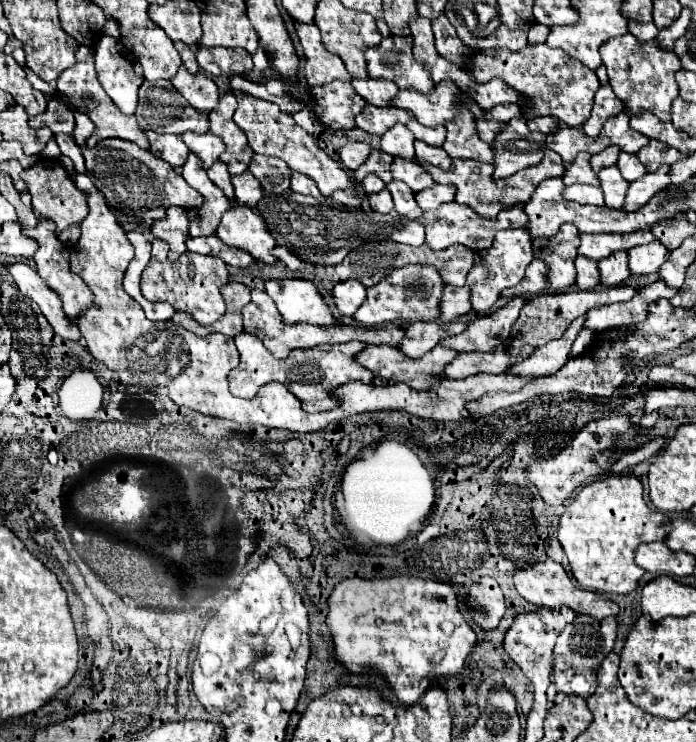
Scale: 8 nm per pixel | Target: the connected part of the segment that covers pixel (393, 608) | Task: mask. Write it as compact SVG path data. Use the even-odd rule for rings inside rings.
M388 577L388 579L342 579L334 585L328 597L328 615L326 625L332 633L334 641L334 659L346 669L354 671L360 665L374 665L378 677L382 677L392 693L396 695L398 703L414 705L426 690L432 685L432 677L446 677L462 673L466 659L474 651L476 633L466 623L460 607L456 591L448 583L436 583L432 579L418 579L418 577ZM380 619L402 619L402 621L388 621L380 625ZM404 619L446 619L446 629L408 629L412 627Z

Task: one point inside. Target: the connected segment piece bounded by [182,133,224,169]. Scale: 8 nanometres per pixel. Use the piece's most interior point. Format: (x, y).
(208, 147)

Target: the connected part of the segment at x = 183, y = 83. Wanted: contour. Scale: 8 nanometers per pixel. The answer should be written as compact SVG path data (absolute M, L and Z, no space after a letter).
M184 65L178 69L178 73L170 79L170 83L184 95L184 99L198 111L208 115L214 107L216 101L220 99L218 93L218 85L214 83L212 77L198 73L198 75L190 75Z

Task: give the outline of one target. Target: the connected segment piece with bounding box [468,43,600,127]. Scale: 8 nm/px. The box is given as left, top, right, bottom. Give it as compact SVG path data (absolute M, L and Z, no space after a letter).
M546 43L528 45L520 51L510 51L510 49L480 51L470 61L468 71L476 77L476 81L484 83L498 77L512 89L530 97L534 103L534 109L524 109L526 117L554 115L568 127L578 127L590 117L594 93L600 89L600 81L592 69L568 57L562 49L552 49Z

